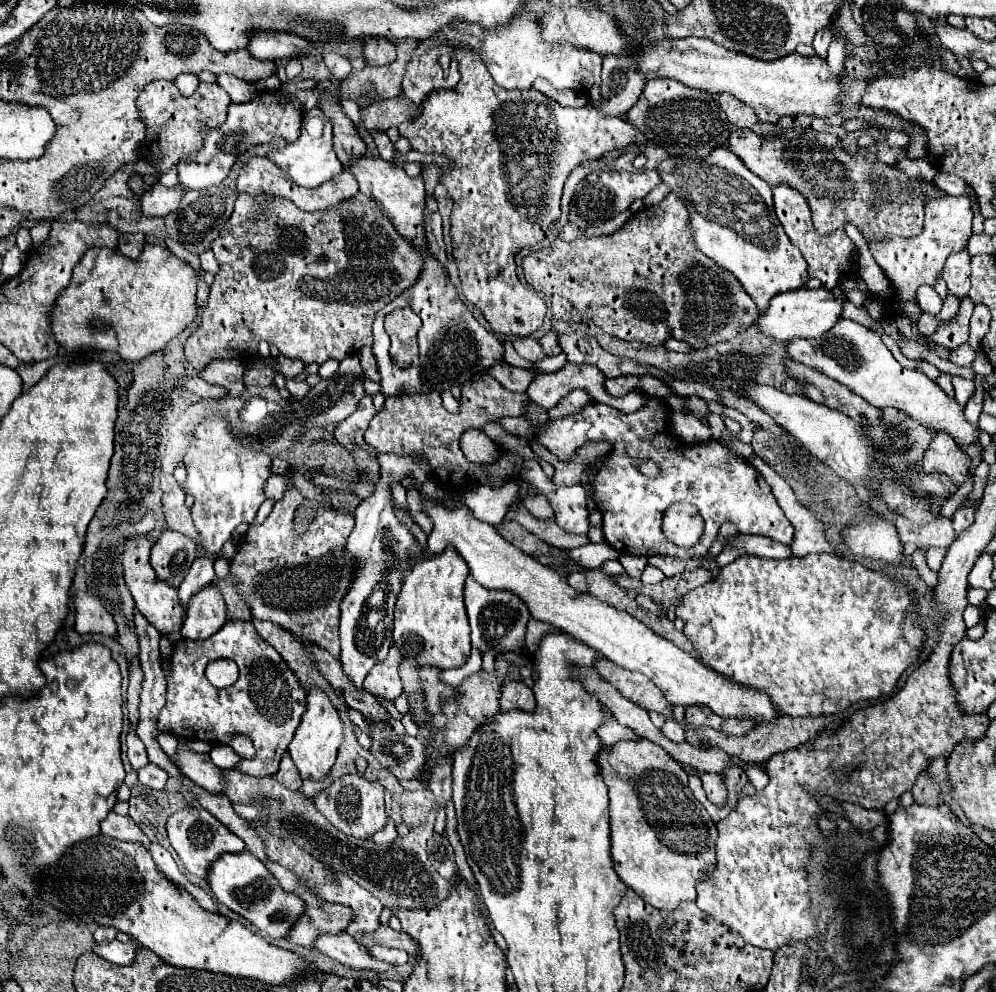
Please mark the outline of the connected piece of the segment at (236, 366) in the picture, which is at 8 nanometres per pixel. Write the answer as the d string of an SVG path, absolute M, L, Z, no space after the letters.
M221 360L211 362L199 376L209 384L223 384L229 390L229 396L241 396L245 392L243 374L247 372L247 364L243 360Z

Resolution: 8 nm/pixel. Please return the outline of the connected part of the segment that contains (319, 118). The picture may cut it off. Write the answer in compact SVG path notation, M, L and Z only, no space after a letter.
M319 106L305 112L299 140L287 144L283 150L277 150L277 152L269 154L267 158L273 160L283 170L287 170L289 176L293 178L293 182L299 182L299 186L305 186L305 188L317 188L317 186L331 180L333 176L337 176L343 170L341 162L337 160L337 156L333 152L331 122L329 122L329 118L323 114L323 110Z

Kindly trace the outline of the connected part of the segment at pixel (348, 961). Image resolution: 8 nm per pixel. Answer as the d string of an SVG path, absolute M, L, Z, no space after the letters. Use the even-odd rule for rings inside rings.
M323 934L317 938L315 948L321 950L323 954L327 954L329 958L333 958L335 962L353 968L353 970L387 970L389 964L379 962L377 958L373 958L365 946L361 946L359 942L355 942L349 934Z

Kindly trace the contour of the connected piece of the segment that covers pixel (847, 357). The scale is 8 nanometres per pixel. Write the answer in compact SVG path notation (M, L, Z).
M841 318L831 330L827 330L819 338L809 340L793 340L787 344L787 352L795 362L801 362L837 382L853 390L855 394L861 394L869 404L877 408L895 408L901 410L905 416L917 420L931 432L945 432L949 434L957 444L963 448L969 444L975 444L979 440L979 426L971 424L965 414L963 406L957 404L955 398L949 398L941 386L933 380L929 380L919 370L907 370L903 368L891 354L891 350L883 344L881 336L871 332L869 328Z

